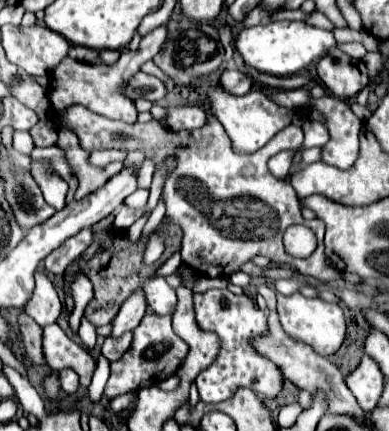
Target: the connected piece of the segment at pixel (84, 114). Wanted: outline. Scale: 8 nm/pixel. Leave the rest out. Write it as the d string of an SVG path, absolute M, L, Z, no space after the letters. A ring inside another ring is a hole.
M71 105L65 113L55 115L55 127L73 129L79 139L79 145L87 151L101 149L101 137L113 137L115 131L125 131L131 139L141 141L141 147L147 147L147 157L153 159L155 171L167 159L175 161L175 167L165 175L165 185L161 193L161 201L167 207L165 223L149 237L147 249L143 253L143 263L155 263L165 251L167 227L175 223L183 229L183 249L181 259L187 267L195 269L205 277L223 277L229 279L231 273L239 269L239 265L247 263L255 255L265 255L271 263L291 265L293 269L323 279L333 281L339 279L341 273L333 267L333 263L323 253L323 233L325 225L321 219L305 221L301 217L299 197L293 193L293 187L285 179L277 179L269 173L267 161L281 151L301 151L303 147L303 129L289 125L269 145L264 145L255 153L235 153L231 149L231 141L223 129L223 125L207 113L207 123L199 129L183 129L173 133L159 125L159 121L149 123L121 123L111 121L103 115L97 115L81 105ZM301 223L307 225L317 235L317 249L305 257L297 259L285 253L283 233L289 225Z

